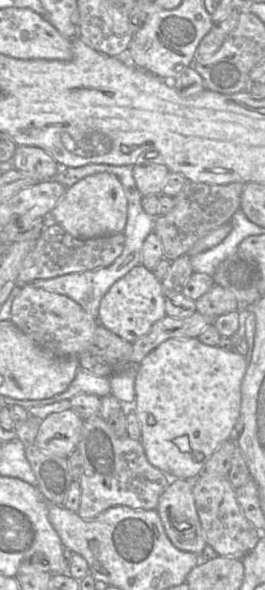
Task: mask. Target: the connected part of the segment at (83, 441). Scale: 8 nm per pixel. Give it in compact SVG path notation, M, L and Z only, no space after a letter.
M94 415L83 421L76 449L83 458L83 473L79 478L81 502L77 512L82 519L91 520L113 506L128 506L145 510L157 508L159 498L171 479L148 461L141 441L133 440L128 436L117 436L100 415Z

